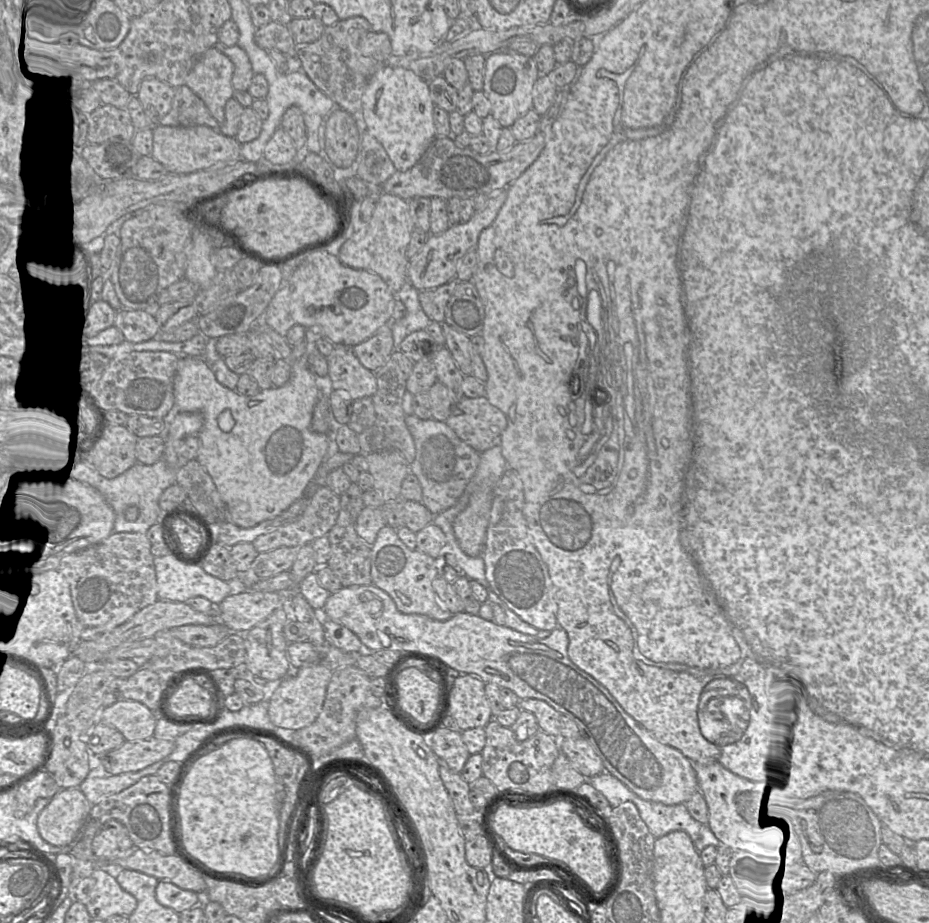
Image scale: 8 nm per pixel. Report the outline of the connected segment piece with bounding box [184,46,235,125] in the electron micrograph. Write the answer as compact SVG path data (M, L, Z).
M214 46L196 61L184 82L201 98L219 125L224 122L226 102L234 96L233 71L230 58Z

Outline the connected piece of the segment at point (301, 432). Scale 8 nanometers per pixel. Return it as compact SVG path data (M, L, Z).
M180 357L173 382L174 412L200 413L203 416L203 425L197 434L199 449L196 460L211 476L225 503L227 521L249 528L280 515L309 491L325 457L338 452L331 430L316 433L311 429L313 410L319 398L316 377L307 365L307 358L301 357L292 361L291 377L286 384L244 396L220 384L210 364L202 357Z

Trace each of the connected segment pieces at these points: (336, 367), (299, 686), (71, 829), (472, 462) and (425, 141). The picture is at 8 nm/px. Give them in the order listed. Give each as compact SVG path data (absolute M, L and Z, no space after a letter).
M335 345L335 349L327 357L327 375L334 391L347 394L355 401L373 395L377 389L377 381L375 373L360 363L352 347Z
M323 663L291 670L268 702L268 716L273 725L285 730L298 730L312 724L319 716L333 670Z
M79 787L61 789L38 815L40 836L53 846L70 847L92 806Z
M410 414L405 418L405 424L415 443L415 459L409 465L409 474L415 475L422 488L421 503L434 515L454 506L463 495L468 483L474 476L480 461L480 453L462 441L445 423L434 419L423 420Z
M381 66L362 95L362 113L368 132L385 148L397 171L412 168L435 139L435 105L428 81L401 67Z

